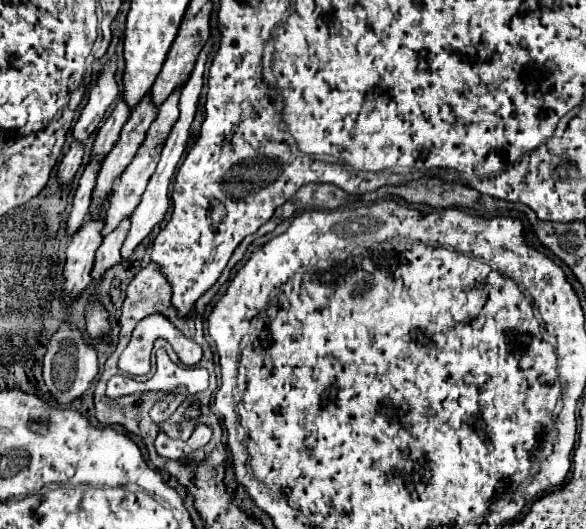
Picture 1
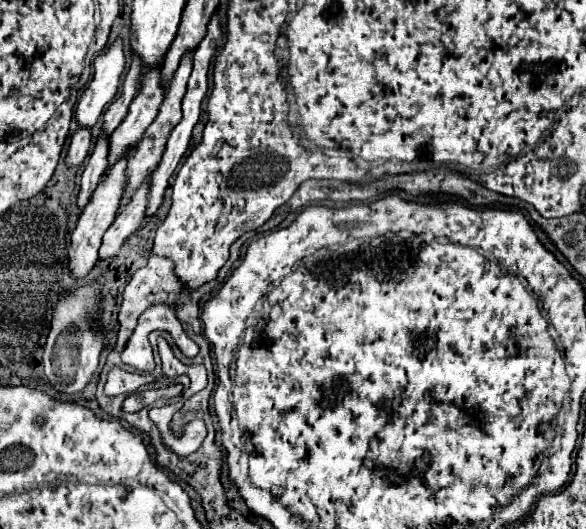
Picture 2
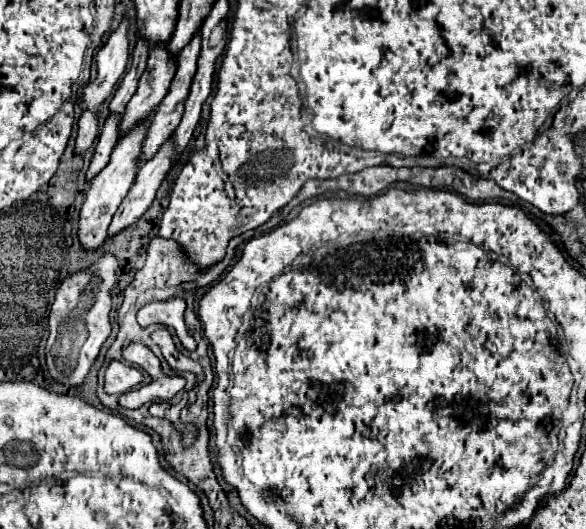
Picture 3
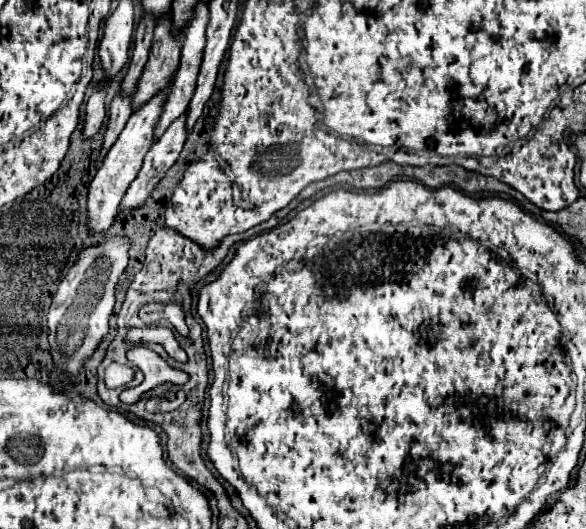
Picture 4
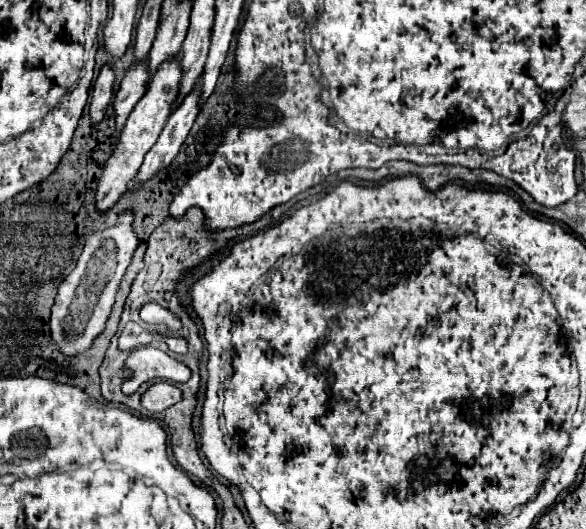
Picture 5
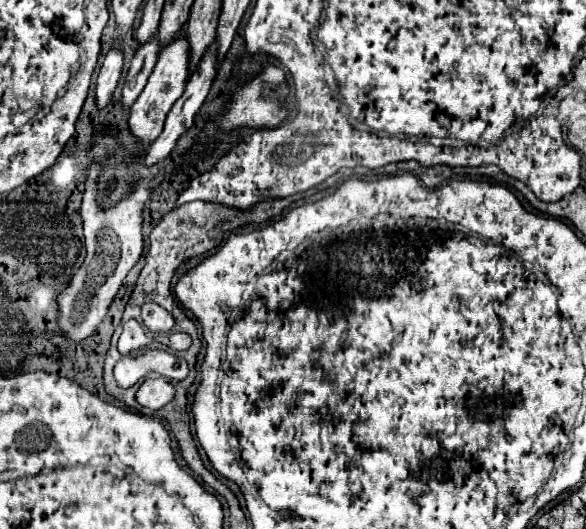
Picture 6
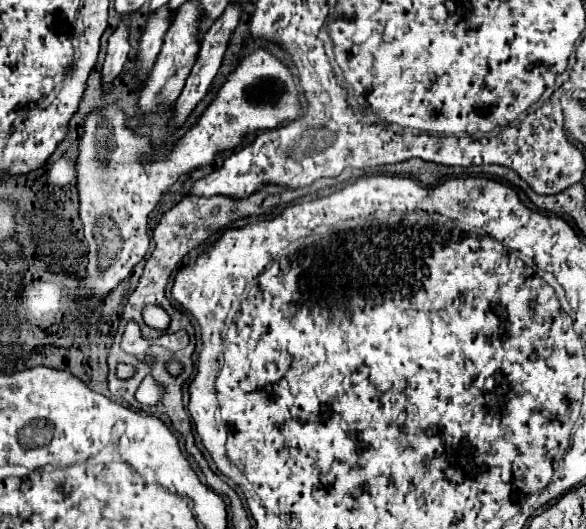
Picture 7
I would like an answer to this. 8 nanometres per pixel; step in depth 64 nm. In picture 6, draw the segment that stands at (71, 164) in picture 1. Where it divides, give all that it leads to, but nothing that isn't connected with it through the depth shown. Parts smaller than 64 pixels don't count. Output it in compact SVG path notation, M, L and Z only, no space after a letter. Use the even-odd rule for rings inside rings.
M114 48L112 52L108 52L108 56L100 68L100 74L96 78L96 110L104 110L108 106L108 102L112 100L114 88L118 84L120 72L122 72L122 64L124 64L124 58L122 58L120 50Z

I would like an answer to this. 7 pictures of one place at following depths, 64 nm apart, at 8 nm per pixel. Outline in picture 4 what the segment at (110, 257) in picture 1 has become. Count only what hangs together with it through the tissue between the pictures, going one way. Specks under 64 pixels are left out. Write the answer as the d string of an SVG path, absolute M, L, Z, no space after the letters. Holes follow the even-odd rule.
M186 114L180 120L172 122L168 132L164 132L164 136L148 150L142 170L138 172L136 180L130 184L118 210L140 208L148 200L152 190L158 186L158 182L164 178L168 168L178 160L184 140L188 136L188 132L184 128L184 120L186 120Z

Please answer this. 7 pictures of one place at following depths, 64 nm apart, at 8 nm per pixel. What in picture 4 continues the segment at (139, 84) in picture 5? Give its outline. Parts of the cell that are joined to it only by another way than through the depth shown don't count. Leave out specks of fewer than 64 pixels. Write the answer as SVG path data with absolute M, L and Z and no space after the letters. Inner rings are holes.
M116 96L110 104L110 118L108 118L108 126L106 126L106 132L104 132L104 144L100 148L100 156L96 158L96 164L104 162L108 150L112 148L112 144L116 142L116 138L124 130L124 124L128 122L130 114L132 114L130 112L130 98L124 100L122 96Z

